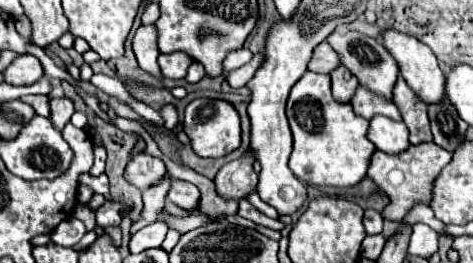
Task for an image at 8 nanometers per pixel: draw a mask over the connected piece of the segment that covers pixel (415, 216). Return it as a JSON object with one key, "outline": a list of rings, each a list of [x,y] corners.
{"outline":[[[415,203],[415,207],[411,207],[411,211],[407,213],[407,223],[409,225],[415,225],[415,223],[425,223],[429,227],[433,227],[439,235],[443,233],[443,223],[439,223],[439,219],[433,215],[431,207],[429,205],[421,205],[421,203]]]}

